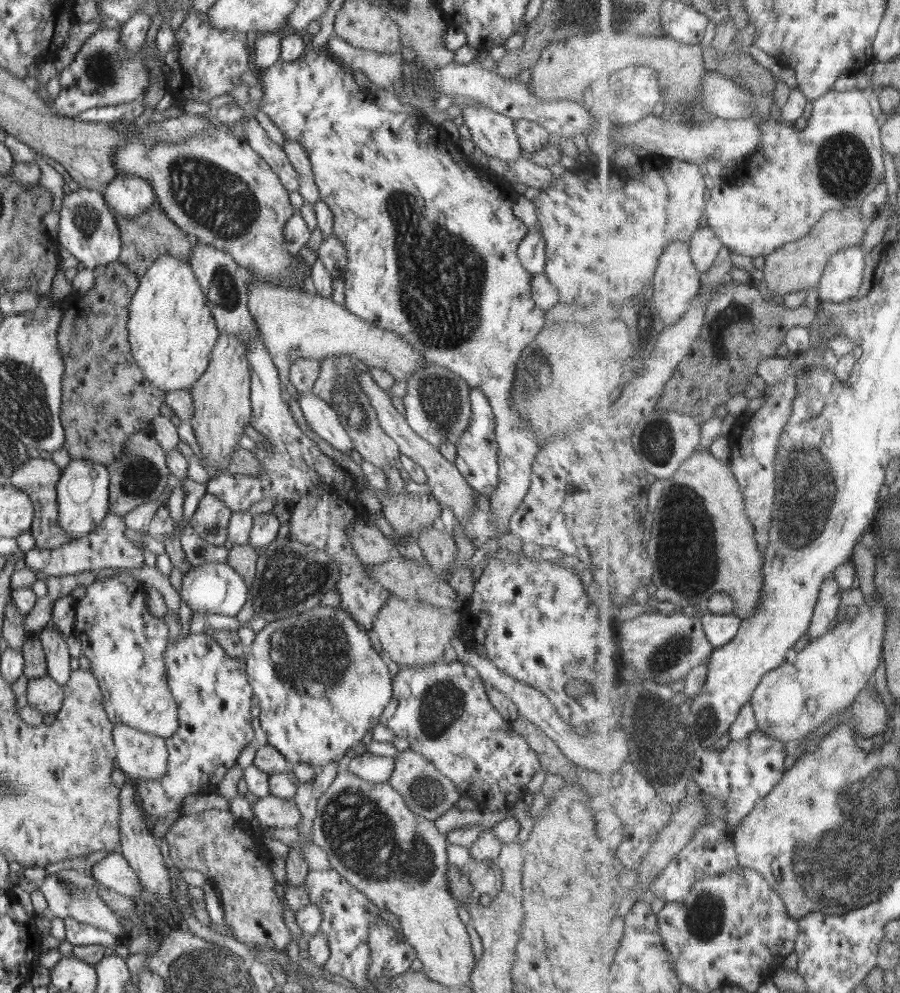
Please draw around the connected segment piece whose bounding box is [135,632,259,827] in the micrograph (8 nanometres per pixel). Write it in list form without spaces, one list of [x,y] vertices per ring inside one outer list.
[[[202,632],[178,635],[175,641],[168,641],[164,662],[167,685],[177,704],[178,728],[165,740],[169,752],[166,774],[156,780],[138,780],[135,784],[138,807],[144,811],[150,827],[156,819],[163,819],[171,812],[180,811],[182,802],[189,794],[216,792],[218,783],[237,764],[241,750],[259,735],[256,723],[252,722],[250,715],[254,691],[247,677],[245,656],[229,657],[221,642]]]

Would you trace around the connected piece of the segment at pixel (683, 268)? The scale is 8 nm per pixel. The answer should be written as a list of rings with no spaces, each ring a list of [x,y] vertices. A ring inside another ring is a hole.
[[[676,241],[671,244],[664,256],[661,258],[661,265],[657,270],[657,278],[654,281],[654,299],[667,327],[678,324],[693,309],[694,301],[702,292],[702,271],[699,269],[691,251],[691,243]]]

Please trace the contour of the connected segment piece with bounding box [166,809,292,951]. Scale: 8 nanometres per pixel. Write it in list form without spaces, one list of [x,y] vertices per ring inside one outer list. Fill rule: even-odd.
[[[206,810],[204,813],[191,817],[182,815],[173,823],[166,836],[170,856],[178,869],[199,871],[206,876],[207,880],[210,880],[210,883],[214,884],[214,887],[218,888],[218,893],[222,896],[225,924],[231,926],[233,936],[240,943],[248,946],[250,951],[254,949],[254,945],[282,951],[287,948],[292,936],[288,927],[284,925],[283,903],[274,891],[277,882],[270,870],[271,854],[263,846],[258,846],[254,838],[250,838],[250,832],[243,833],[244,828],[242,821],[226,810]]]

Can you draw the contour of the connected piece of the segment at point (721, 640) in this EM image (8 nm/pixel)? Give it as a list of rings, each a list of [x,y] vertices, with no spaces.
[[[709,608],[702,614],[702,620],[704,620],[710,640],[717,647],[730,644],[741,633],[743,626],[740,615],[718,614]]]

